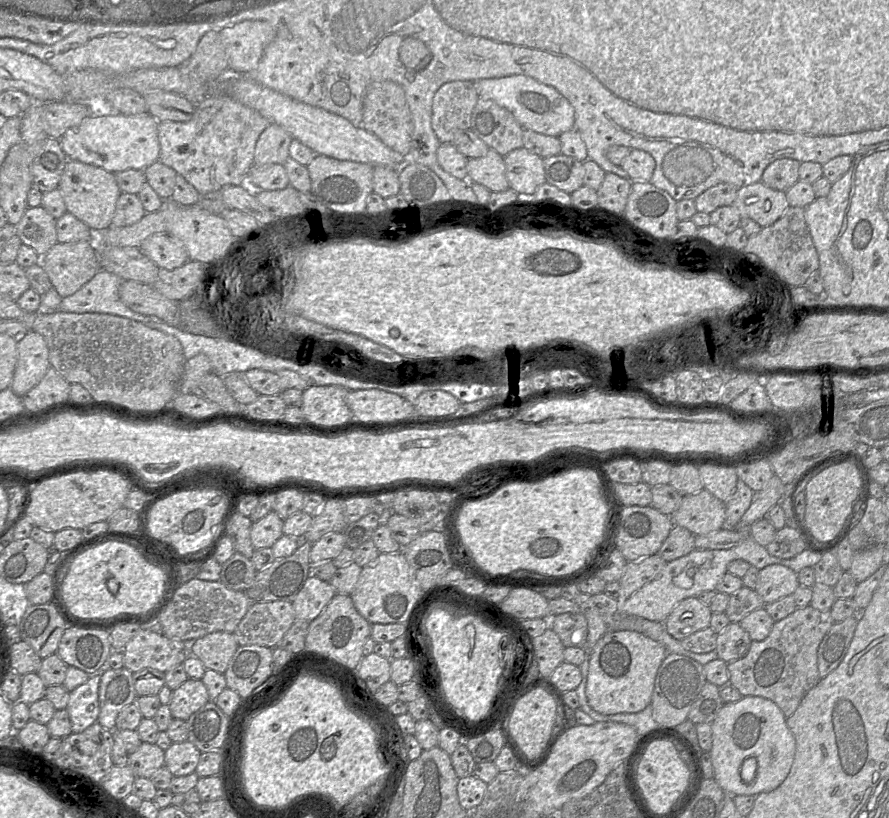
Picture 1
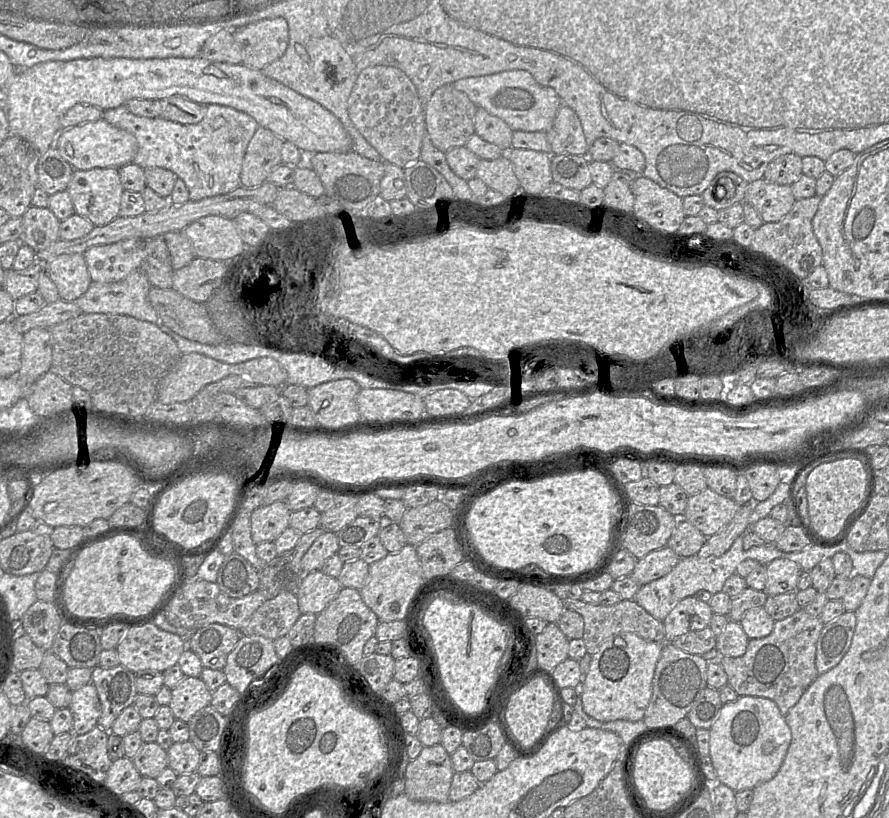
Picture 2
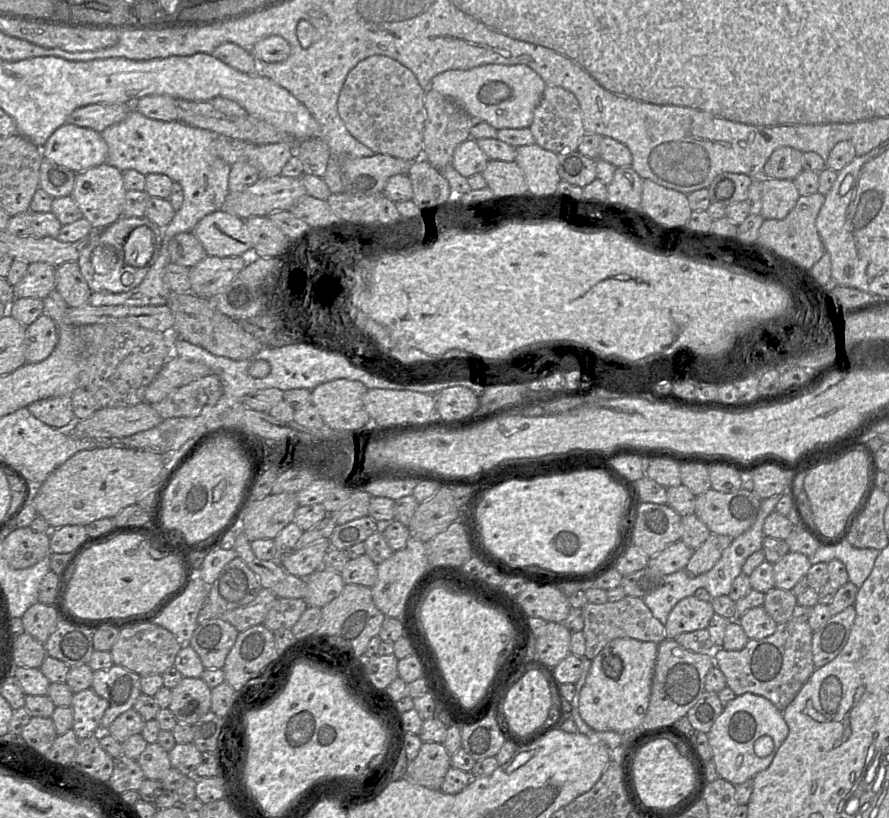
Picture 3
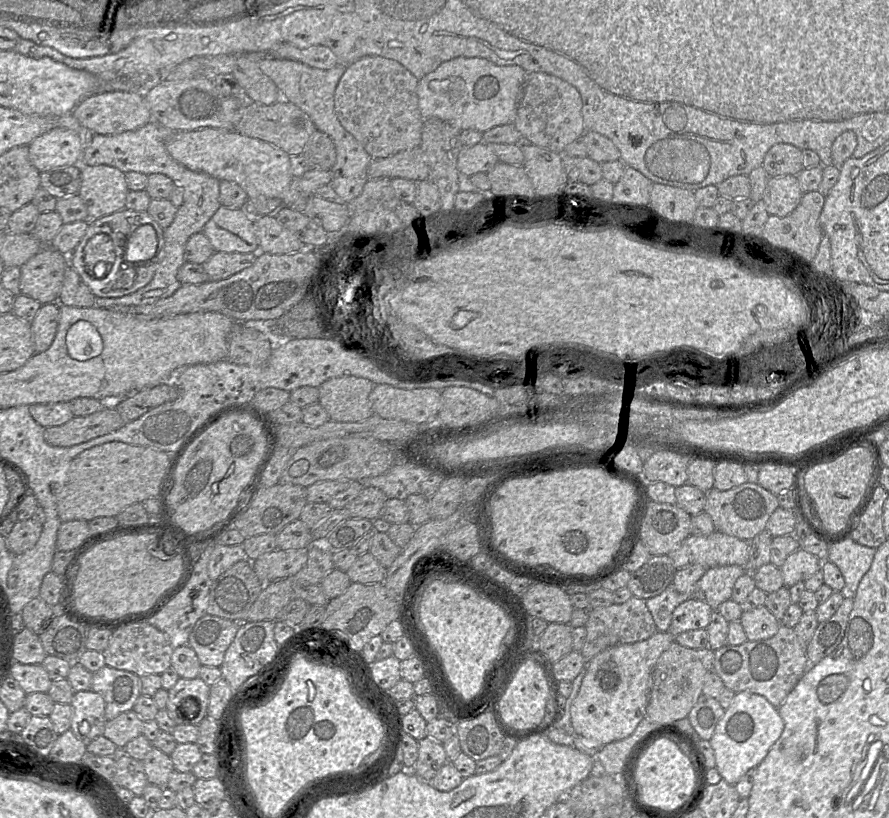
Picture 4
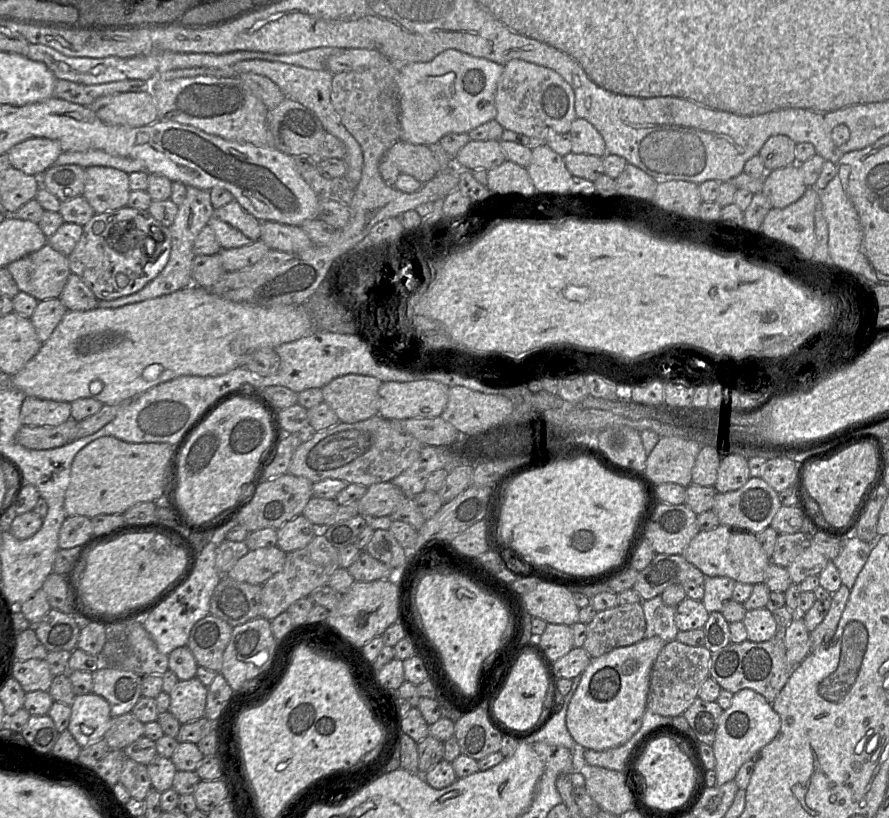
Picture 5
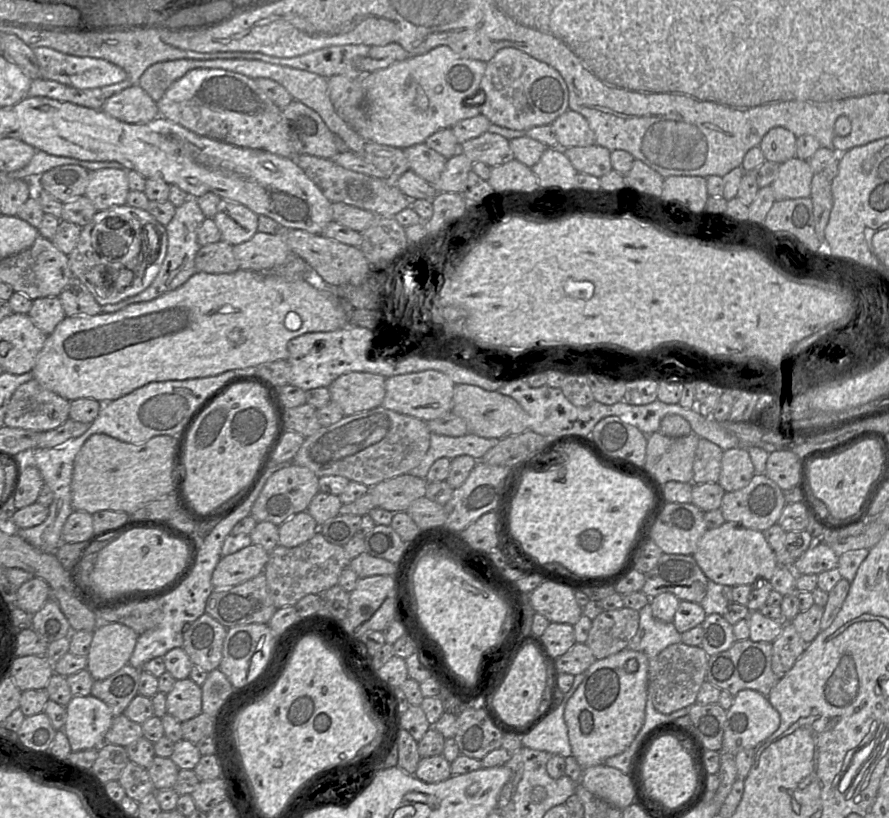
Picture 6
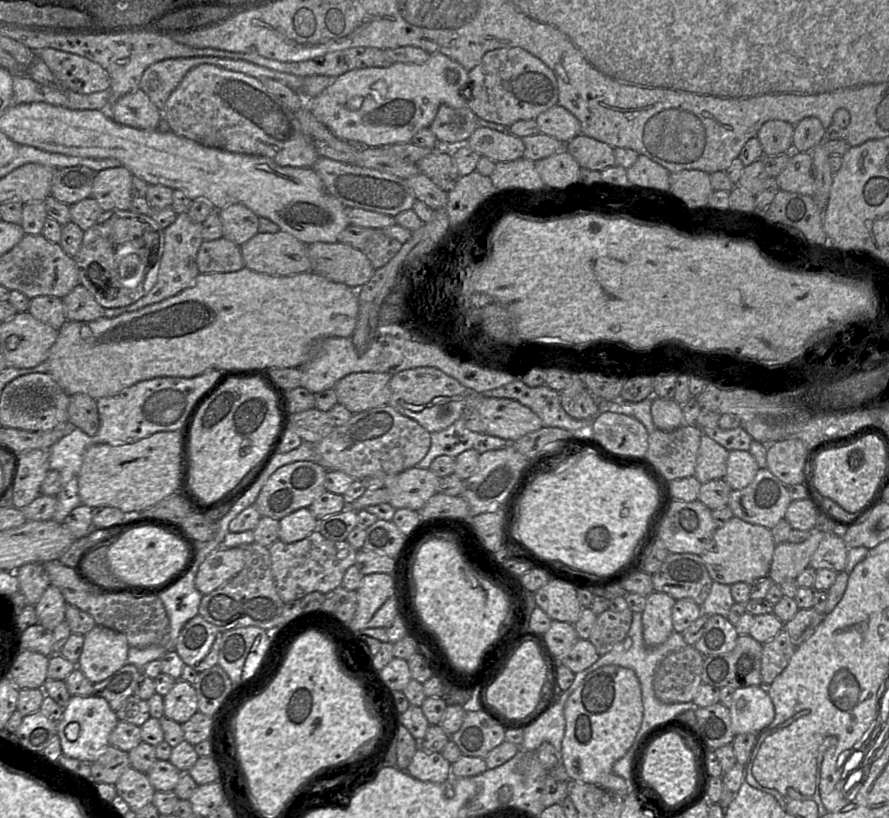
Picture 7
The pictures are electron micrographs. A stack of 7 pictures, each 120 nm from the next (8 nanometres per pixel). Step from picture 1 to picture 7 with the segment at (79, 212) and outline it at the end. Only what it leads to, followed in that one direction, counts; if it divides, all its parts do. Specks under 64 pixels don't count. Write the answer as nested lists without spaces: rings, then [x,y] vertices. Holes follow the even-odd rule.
[[[123,165],[96,173],[92,195],[104,211],[130,210],[133,174]]]

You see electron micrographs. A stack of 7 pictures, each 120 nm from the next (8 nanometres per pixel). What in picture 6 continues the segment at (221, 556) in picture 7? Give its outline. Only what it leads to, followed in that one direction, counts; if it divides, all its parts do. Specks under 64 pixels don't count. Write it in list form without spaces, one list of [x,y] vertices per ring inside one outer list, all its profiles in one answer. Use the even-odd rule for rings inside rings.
[[[250,544],[227,556],[222,556],[212,575],[214,588],[232,588],[262,573],[269,553],[261,546]]]

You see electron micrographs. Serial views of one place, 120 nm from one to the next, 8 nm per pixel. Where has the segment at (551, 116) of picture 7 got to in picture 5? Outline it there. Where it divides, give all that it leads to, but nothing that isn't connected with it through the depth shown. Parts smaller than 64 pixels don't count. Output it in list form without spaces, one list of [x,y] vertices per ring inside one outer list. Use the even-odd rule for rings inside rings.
[[[577,117],[571,124],[571,152],[603,157],[606,146],[603,137],[597,129],[583,118]]]

